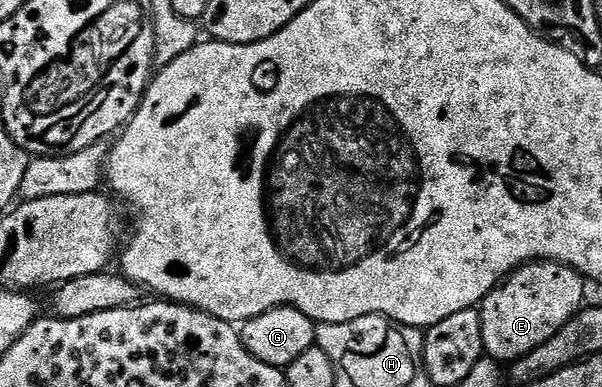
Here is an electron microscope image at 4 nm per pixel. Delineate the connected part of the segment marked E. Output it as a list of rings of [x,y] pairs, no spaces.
[[[537,261],[513,271],[478,308],[485,356],[501,365],[511,365],[538,349],[538,345],[546,345],[585,306],[584,286],[584,276],[564,263]]]

